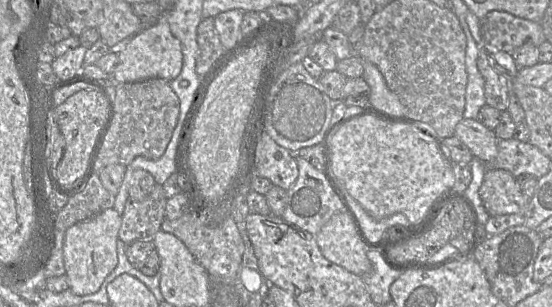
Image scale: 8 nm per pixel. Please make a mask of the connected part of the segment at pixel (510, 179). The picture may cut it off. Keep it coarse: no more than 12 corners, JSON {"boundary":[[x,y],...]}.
{"boundary":[[488,167],[479,195],[490,216],[525,216],[509,171]]}

